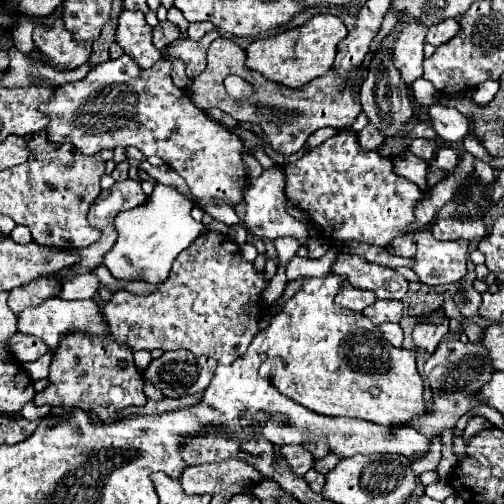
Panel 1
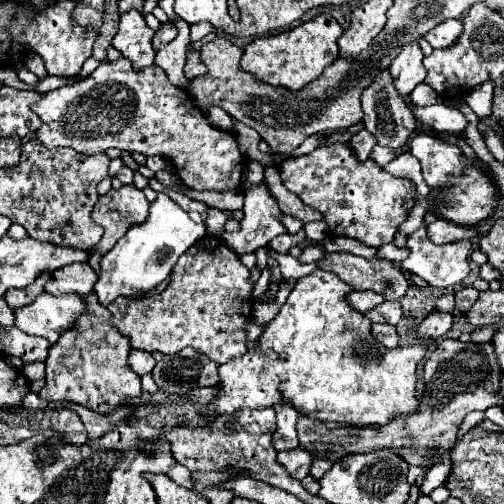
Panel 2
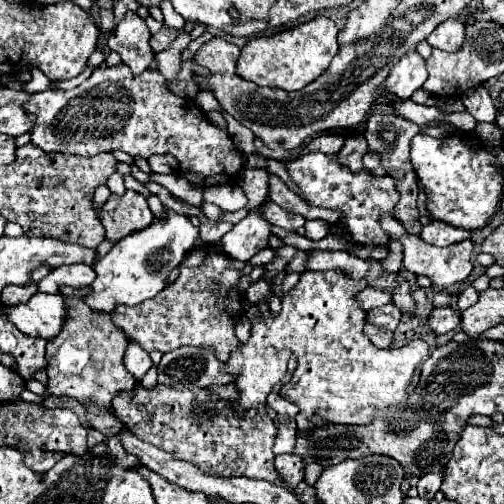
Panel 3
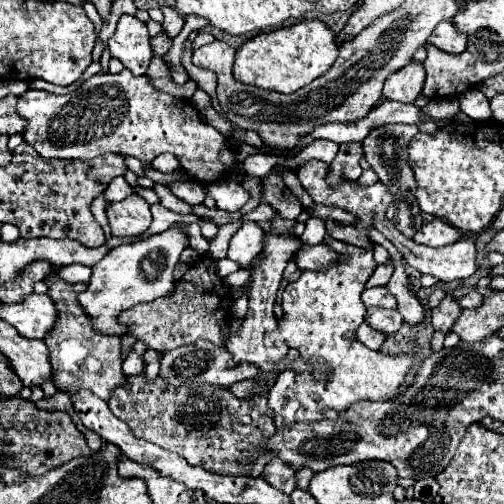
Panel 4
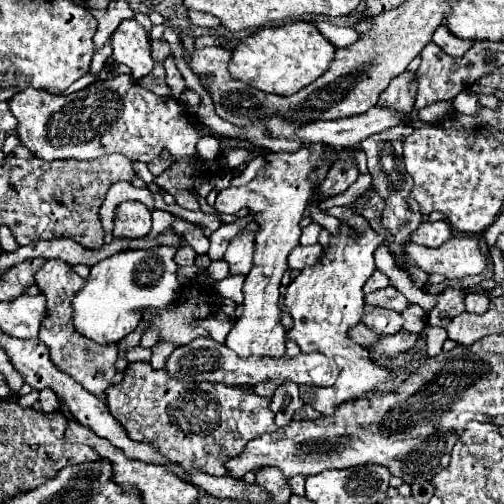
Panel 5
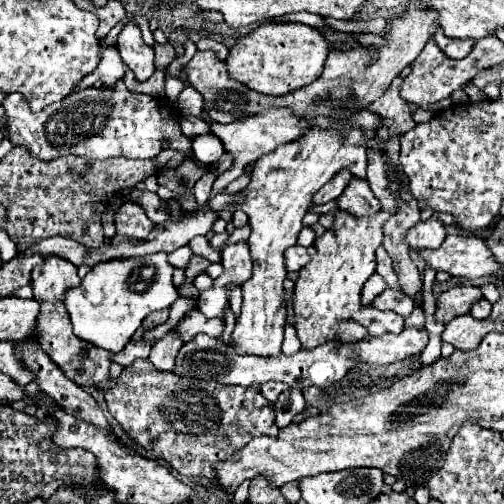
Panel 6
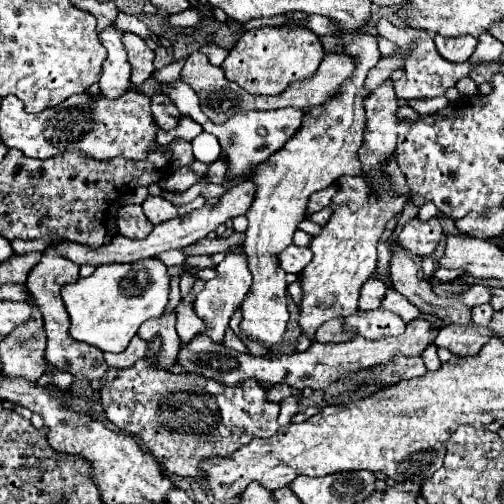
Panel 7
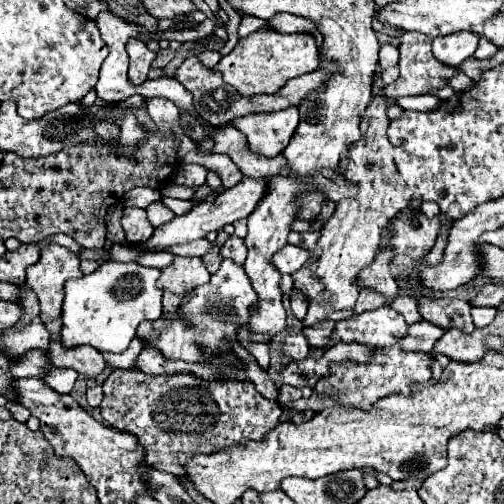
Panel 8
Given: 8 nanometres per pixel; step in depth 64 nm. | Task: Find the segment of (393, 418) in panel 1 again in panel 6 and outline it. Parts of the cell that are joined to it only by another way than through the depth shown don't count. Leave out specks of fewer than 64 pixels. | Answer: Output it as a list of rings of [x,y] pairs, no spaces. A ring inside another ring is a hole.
[[[346,210],[334,214],[334,224],[316,238],[316,254],[300,270],[300,278],[294,288],[294,318],[296,334],[302,342],[302,348],[316,348],[326,342],[336,340],[336,324],[348,320],[354,312],[362,308],[360,292],[364,282],[376,272],[374,250],[382,244],[382,228],[392,212],[378,212],[374,216],[354,216]]]

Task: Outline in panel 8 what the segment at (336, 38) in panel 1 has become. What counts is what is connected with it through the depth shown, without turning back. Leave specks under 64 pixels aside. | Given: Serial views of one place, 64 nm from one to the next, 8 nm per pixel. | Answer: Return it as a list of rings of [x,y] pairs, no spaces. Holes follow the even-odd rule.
[[[258,30],[238,40],[236,48],[224,56],[214,72],[220,72],[224,82],[236,88],[242,96],[278,92],[286,80],[314,72],[318,68],[318,46],[310,34],[280,34],[274,30]]]

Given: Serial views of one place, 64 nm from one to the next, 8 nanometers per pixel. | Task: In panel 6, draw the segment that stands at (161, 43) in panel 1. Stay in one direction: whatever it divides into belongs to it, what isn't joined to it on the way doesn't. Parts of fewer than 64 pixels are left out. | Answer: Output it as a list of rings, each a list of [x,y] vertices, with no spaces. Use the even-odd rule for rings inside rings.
[[[156,44],[154,52],[156,52],[156,68],[160,68],[160,70],[164,70],[176,58],[172,44]]]

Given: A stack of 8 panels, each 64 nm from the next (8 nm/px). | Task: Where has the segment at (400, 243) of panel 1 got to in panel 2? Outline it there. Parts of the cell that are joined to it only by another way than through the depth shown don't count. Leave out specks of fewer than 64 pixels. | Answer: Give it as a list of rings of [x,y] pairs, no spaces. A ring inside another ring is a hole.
[[[392,242],[378,246],[376,252],[378,252],[380,258],[384,258],[384,260],[396,260],[396,262],[400,262],[400,260],[404,260],[404,256],[408,256],[408,250],[396,248]]]

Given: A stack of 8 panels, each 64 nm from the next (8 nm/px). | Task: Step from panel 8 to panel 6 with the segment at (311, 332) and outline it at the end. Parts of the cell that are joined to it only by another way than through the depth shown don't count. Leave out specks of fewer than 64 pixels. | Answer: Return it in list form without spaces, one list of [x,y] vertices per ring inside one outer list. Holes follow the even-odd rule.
[[[346,320],[338,324],[338,340],[340,342],[360,342],[362,338],[368,338],[368,332],[364,332],[364,328],[360,328],[360,324]]]

